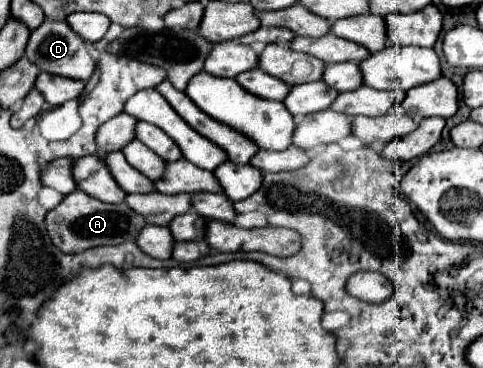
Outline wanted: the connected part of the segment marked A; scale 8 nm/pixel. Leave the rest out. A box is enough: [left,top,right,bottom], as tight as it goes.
[46,189,146,253]

